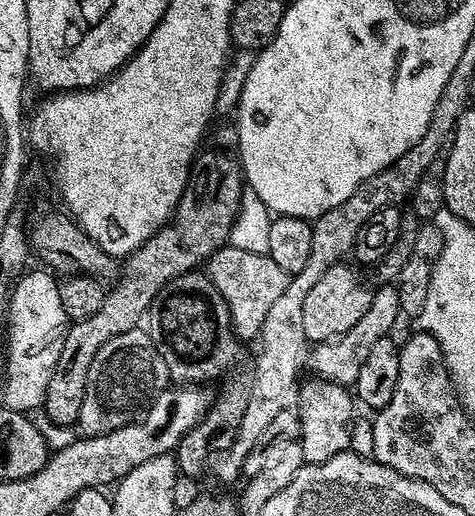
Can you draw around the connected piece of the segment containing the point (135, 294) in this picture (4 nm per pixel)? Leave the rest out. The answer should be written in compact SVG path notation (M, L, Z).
M232 157L211 161L207 169L190 178L171 220L122 262L121 272L110 286L112 289L106 290L99 310L89 315L89 319L74 322L70 326L72 329L66 330L61 355L52 371L41 406L42 412L47 412L53 424L71 425L78 417L84 416L85 398L89 393L89 367L93 367L93 359L99 348L109 338L136 328L142 322L139 320L148 316L151 304L172 279L202 266L217 250L230 242L245 190L244 172L240 162Z

